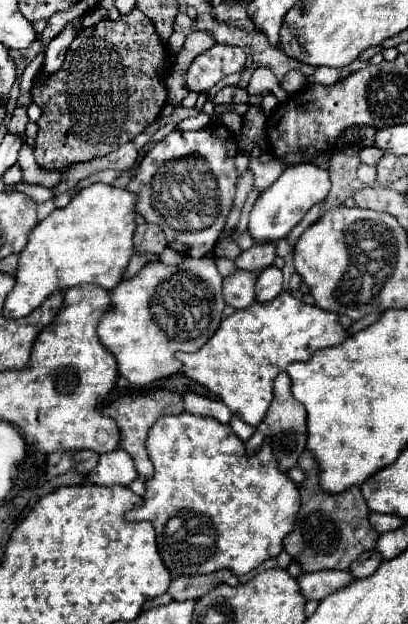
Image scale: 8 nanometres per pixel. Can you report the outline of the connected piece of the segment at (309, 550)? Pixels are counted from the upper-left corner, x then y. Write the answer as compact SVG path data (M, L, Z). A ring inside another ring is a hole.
M308 450L302 452L298 466L306 474L304 482L298 488L302 504L294 530L284 540L284 550L292 556L292 560L300 566L302 572L346 570L352 560L356 560L362 552L372 550L378 540L378 532L368 522L370 510L366 506L366 500L362 498L362 492L356 486L348 488L342 494L322 492L318 486L318 464Z

